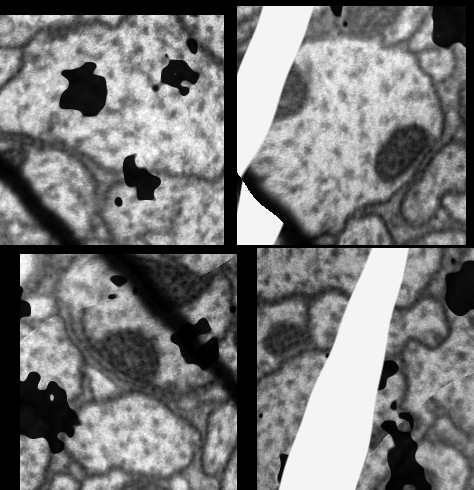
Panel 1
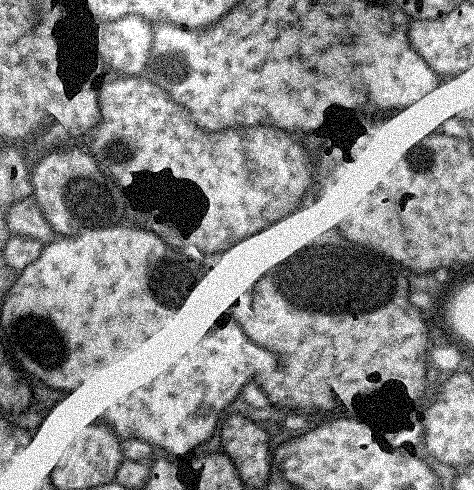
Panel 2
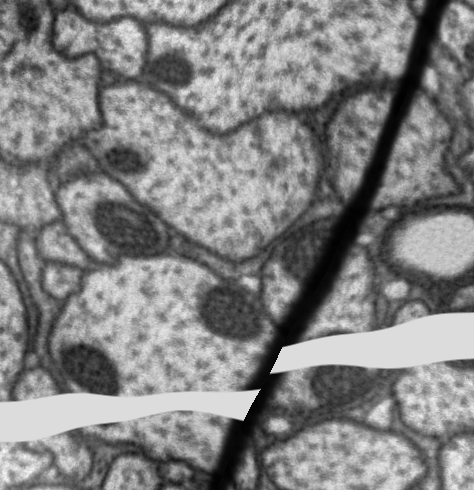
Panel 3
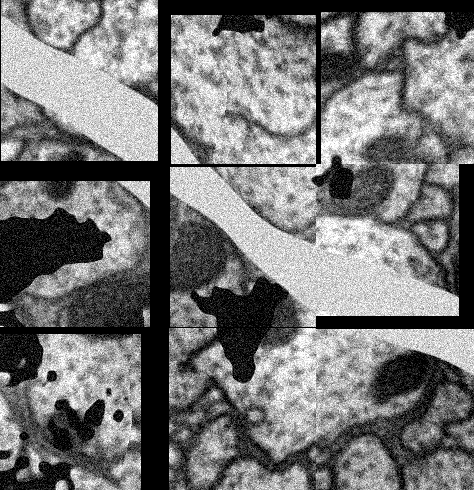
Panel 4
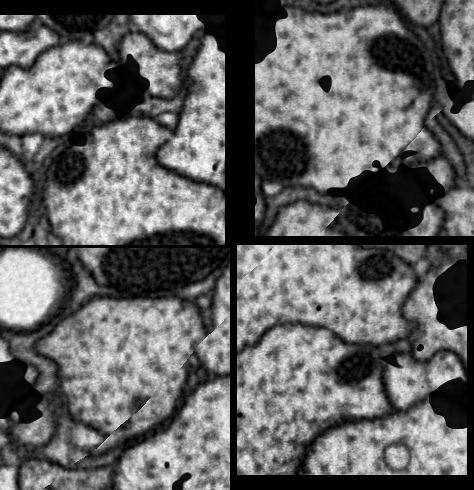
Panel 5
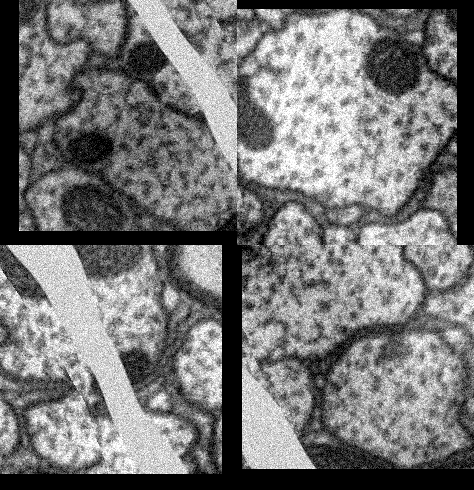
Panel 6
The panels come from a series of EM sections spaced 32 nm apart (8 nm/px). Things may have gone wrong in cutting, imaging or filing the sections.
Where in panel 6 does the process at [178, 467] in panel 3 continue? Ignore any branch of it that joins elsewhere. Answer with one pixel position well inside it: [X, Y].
[344, 216]

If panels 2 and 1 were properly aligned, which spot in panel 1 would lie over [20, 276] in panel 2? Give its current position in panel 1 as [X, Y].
[434, 87]

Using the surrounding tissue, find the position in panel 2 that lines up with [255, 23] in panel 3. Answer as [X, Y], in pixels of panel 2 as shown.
[255, 36]

